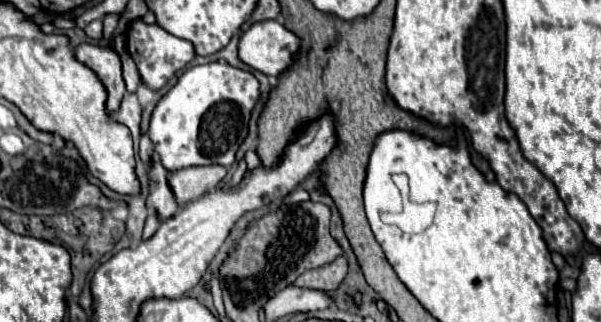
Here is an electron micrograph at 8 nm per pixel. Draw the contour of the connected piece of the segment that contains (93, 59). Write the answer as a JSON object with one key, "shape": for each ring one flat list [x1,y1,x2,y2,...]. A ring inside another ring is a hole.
{"shape":[[83,43,75,49,75,57,97,73,107,89,107,109,113,113,125,95,125,81,121,77,121,59,111,47,101,47,95,43]]}

